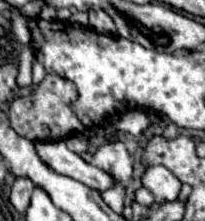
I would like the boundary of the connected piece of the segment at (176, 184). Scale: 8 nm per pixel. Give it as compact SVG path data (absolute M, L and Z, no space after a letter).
M150 166L142 176L142 184L154 194L156 202L172 202L178 198L182 182L164 166Z

